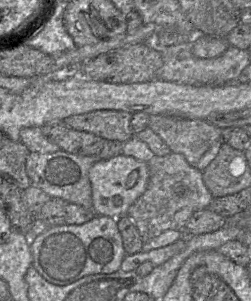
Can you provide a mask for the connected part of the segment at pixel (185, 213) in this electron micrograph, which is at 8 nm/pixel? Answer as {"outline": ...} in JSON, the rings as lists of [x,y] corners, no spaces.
{"outline":[[[171,152],[169,155],[159,157],[159,156],[154,156],[148,163],[149,166],[149,183],[147,186],[146,191],[130,206],[127,215],[135,224],[135,226],[138,229],[138,232],[140,234],[140,237],[143,241],[143,243],[147,243],[154,239],[155,237],[159,236],[161,233],[168,231],[168,230],[174,230],[174,231],[181,231],[183,232],[183,237],[184,237],[184,229],[187,224],[187,222],[190,220],[190,218],[193,216],[193,214],[197,211],[200,211],[202,209],[209,208],[212,201],[213,201],[213,196],[211,195],[210,191],[207,189],[207,187],[204,184],[203,181],[203,173],[196,167],[191,166],[185,157],[182,154],[179,153],[173,153]]]}

